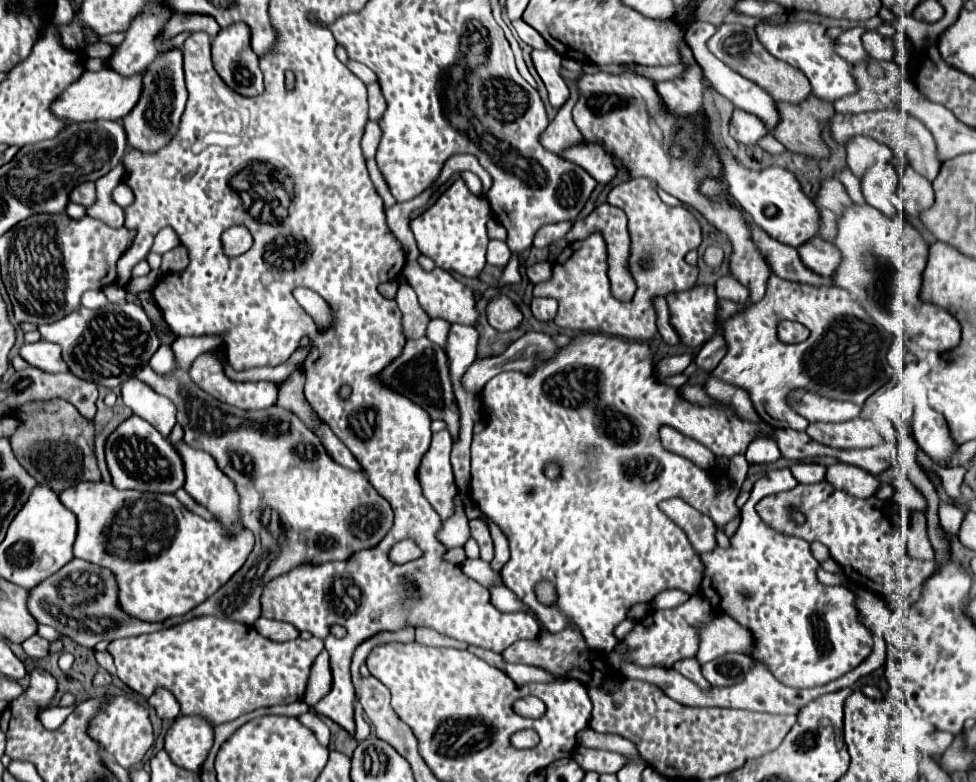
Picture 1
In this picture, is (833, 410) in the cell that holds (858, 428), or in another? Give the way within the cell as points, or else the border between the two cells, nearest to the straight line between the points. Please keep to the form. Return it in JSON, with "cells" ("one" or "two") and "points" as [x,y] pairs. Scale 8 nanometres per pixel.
{"cells":"two","points":[[810,422],[822,421],[825,423],[840,423],[843,421],[850,421],[856,419],[858,416],[860,416]]}

